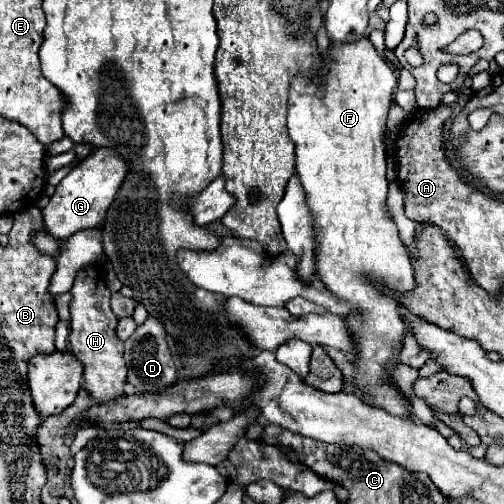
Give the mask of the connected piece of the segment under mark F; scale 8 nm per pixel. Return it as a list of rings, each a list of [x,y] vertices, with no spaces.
[[[360,38],[360,42],[344,42],[344,46],[330,46],[328,48],[328,56],[324,58],[324,66],[326,70],[326,76],[318,76],[318,80],[310,80],[306,78],[304,74],[296,74],[290,82],[290,90],[288,90],[288,132],[296,144],[296,172],[302,180],[302,186],[306,190],[306,204],[308,208],[312,210],[312,220],[314,220],[314,230],[316,230],[316,274],[320,274],[322,282],[326,284],[326,288],[336,294],[340,300],[346,300],[348,304],[354,306],[354,314],[350,314],[346,318],[350,330],[356,334],[356,344],[358,344],[358,352],[356,352],[356,370],[358,370],[358,376],[356,376],[356,384],[358,384],[358,390],[360,392],[368,392],[372,394],[370,396],[370,402],[372,406],[380,406],[384,408],[386,412],[390,414],[396,414],[396,416],[404,416],[408,418],[410,416],[410,408],[408,408],[408,402],[404,400],[404,396],[390,384],[388,376],[386,376],[386,370],[384,370],[384,364],[390,360],[398,360],[398,354],[400,354],[400,342],[402,342],[402,336],[404,336],[404,322],[402,322],[402,314],[404,314],[404,308],[400,306],[400,300],[396,298],[390,298],[386,294],[382,294],[382,288],[384,286],[390,286],[392,290],[396,292],[408,292],[414,288],[414,274],[412,274],[412,262],[410,262],[410,256],[398,236],[398,228],[388,212],[388,206],[386,206],[386,194],[388,194],[388,180],[386,180],[386,146],[382,142],[384,138],[384,124],[386,124],[386,114],[388,114],[388,106],[394,98],[394,90],[398,86],[398,76],[394,72],[394,68],[390,68],[390,64],[376,52],[374,44],[370,42],[370,38]]]

